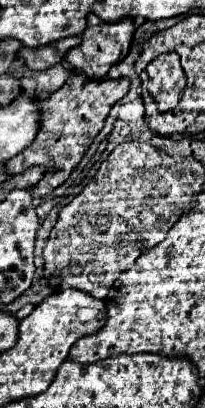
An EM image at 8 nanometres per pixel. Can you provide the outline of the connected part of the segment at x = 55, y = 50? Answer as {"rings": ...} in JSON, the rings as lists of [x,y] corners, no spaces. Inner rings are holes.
{"rings":[[[67,37],[67,39],[55,41],[51,45],[43,45],[39,49],[27,49],[27,47],[23,47],[23,49],[19,49],[17,59],[23,65],[27,65],[29,69],[35,69],[35,71],[37,69],[47,69],[47,67],[51,67],[55,63],[61,63],[65,59],[65,53],[71,47],[79,45],[79,41],[81,41],[81,37]]]}

